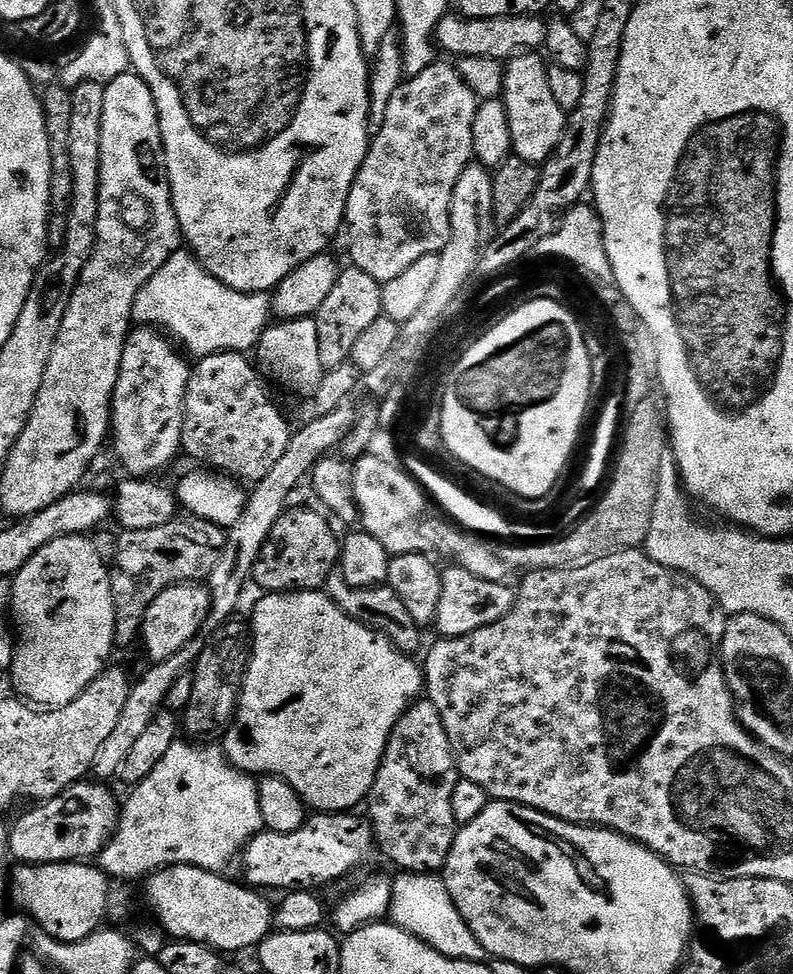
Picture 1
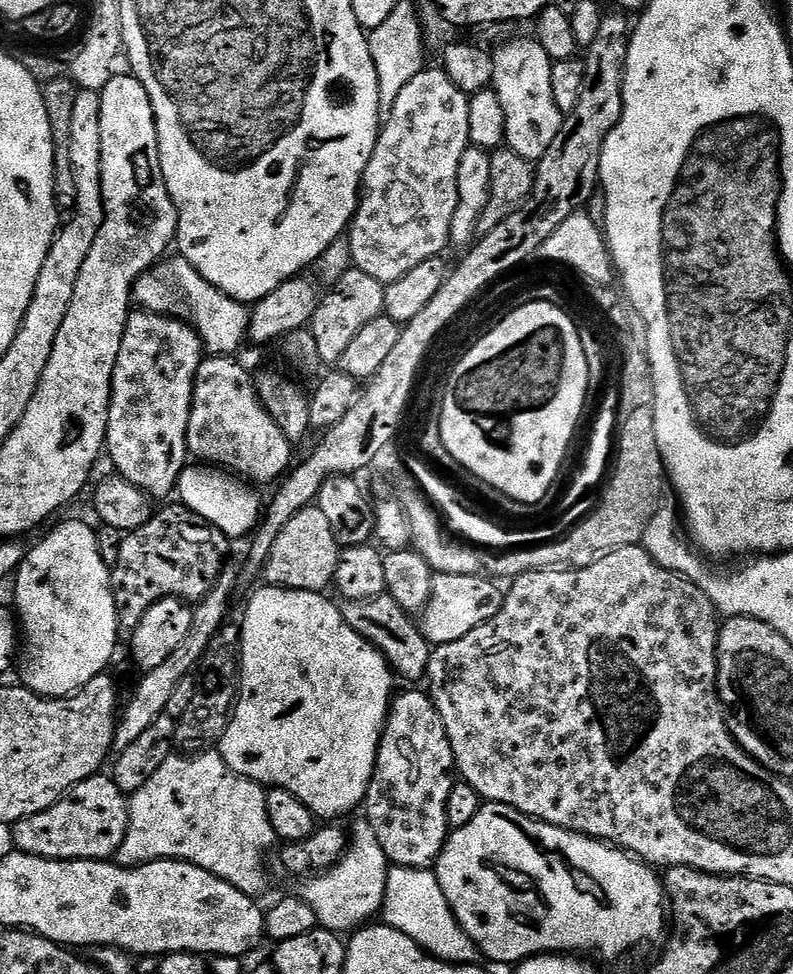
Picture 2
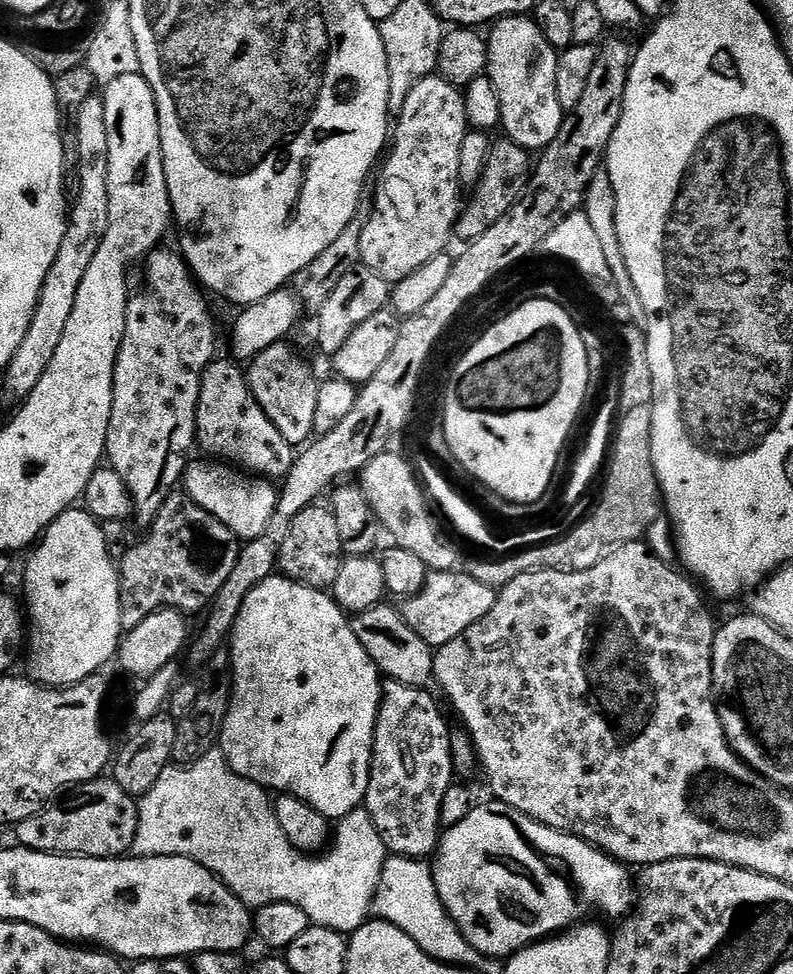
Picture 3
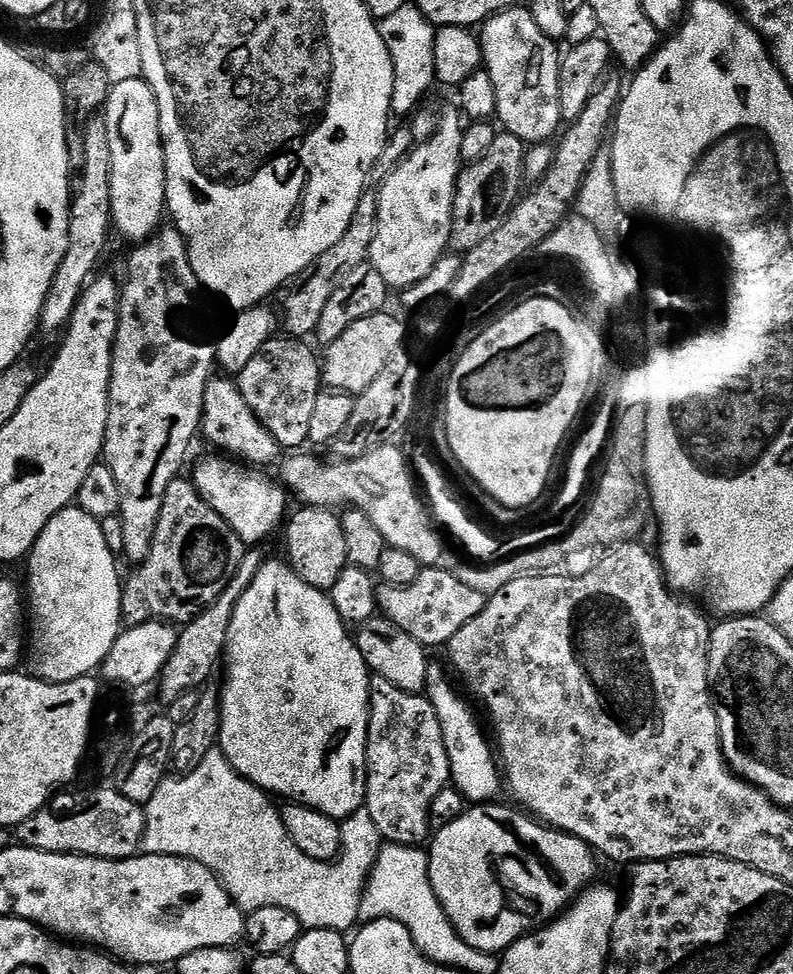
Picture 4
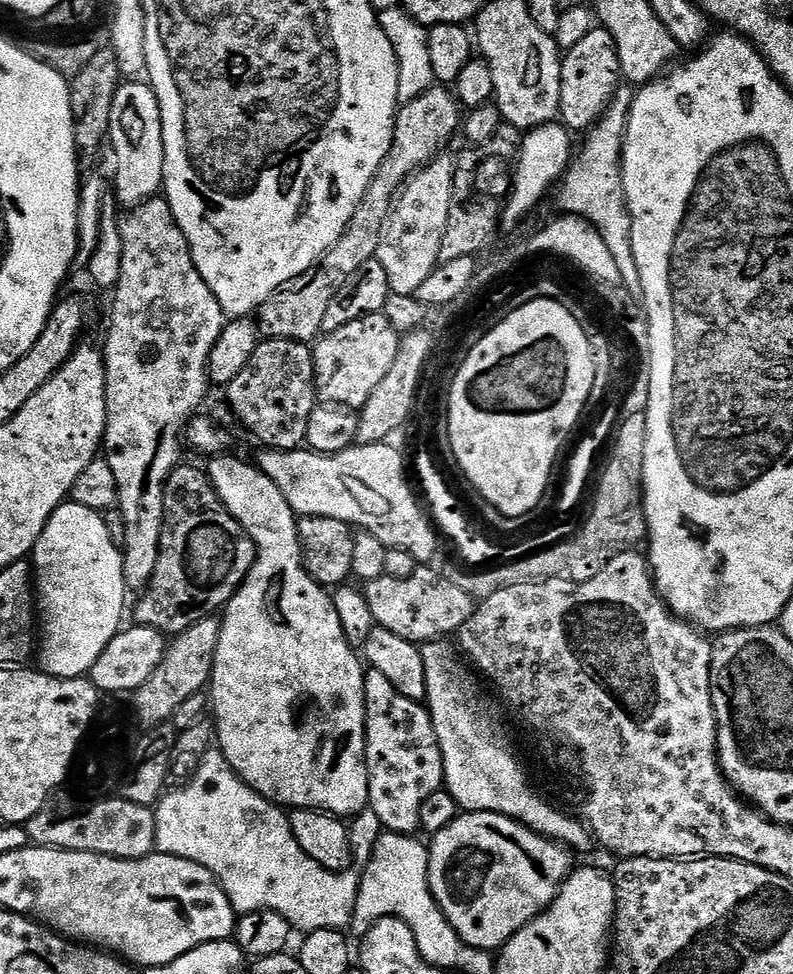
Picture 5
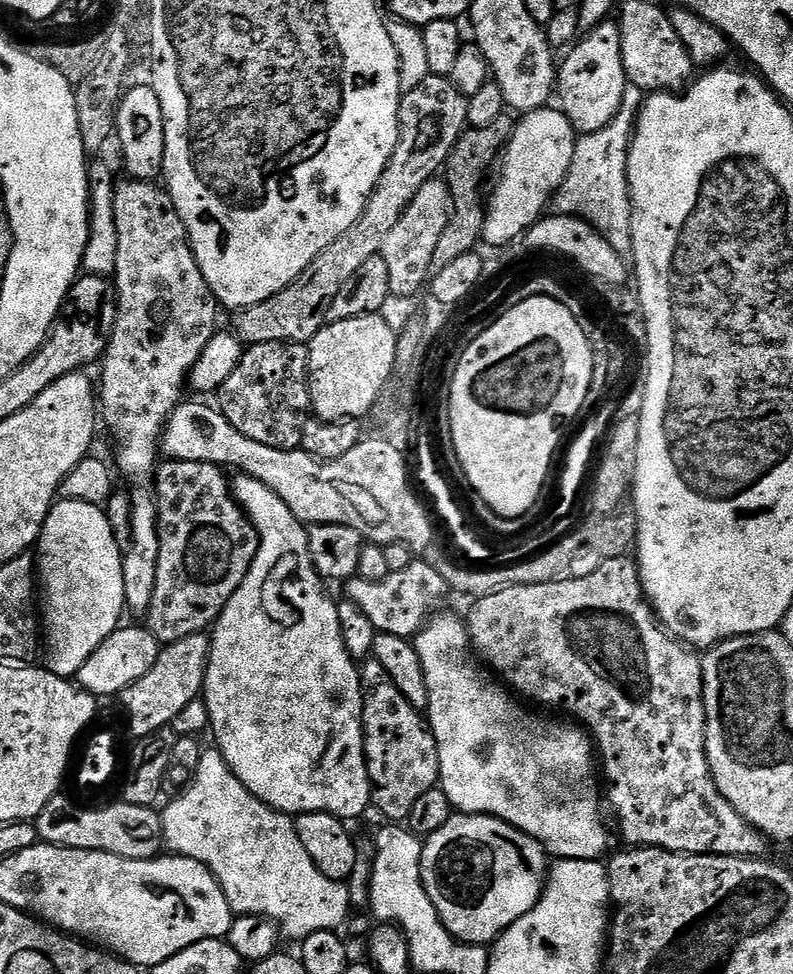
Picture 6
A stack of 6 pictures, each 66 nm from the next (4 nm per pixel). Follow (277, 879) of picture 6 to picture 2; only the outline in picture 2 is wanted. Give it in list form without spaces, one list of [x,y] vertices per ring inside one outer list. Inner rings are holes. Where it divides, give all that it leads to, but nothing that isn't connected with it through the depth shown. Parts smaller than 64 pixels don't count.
[[[219,751],[170,755],[142,790],[131,793],[128,802],[130,822],[126,838],[115,854],[115,863],[124,868],[137,868],[149,860],[185,860],[187,864],[230,882],[230,886],[242,890],[242,894],[260,898],[268,888],[268,868],[264,859],[278,844],[274,826],[270,826],[270,814],[266,814],[267,797],[265,785],[256,784],[230,770]],[[360,818],[350,828],[348,848],[343,858],[324,872],[309,875],[301,883],[305,884],[298,888],[298,895],[306,902],[306,906],[310,906],[310,910],[314,910],[316,923],[323,931],[351,933],[365,922],[371,921],[368,919],[383,909],[389,867],[386,850],[382,850],[374,834],[374,826],[370,826],[367,818]]]

